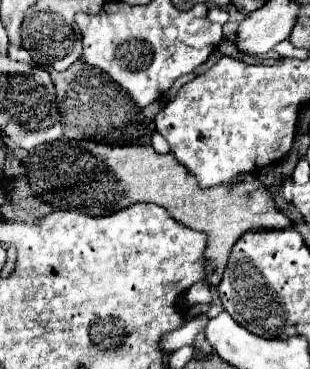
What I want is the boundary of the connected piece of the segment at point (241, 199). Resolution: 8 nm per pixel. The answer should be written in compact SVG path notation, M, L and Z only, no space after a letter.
M56 140L34 152L30 152L32 164L40 170L28 170L28 182L16 182L16 198L26 194L38 196L52 208L78 210L84 214L104 216L110 212L110 194L116 196L118 206L130 206L136 202L154 202L170 212L174 220L206 232L210 238L208 272L214 276L214 284L222 280L230 248L248 230L286 230L294 224L282 216L274 204L270 190L254 176L242 174L230 184L212 188L200 188L196 176L184 168L172 154L158 154L152 146L110 146L84 140Z

